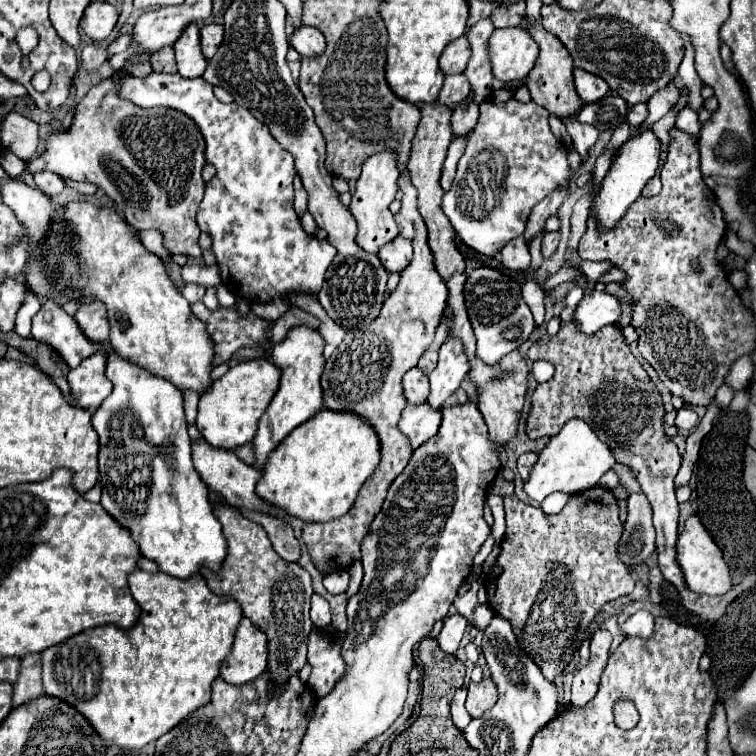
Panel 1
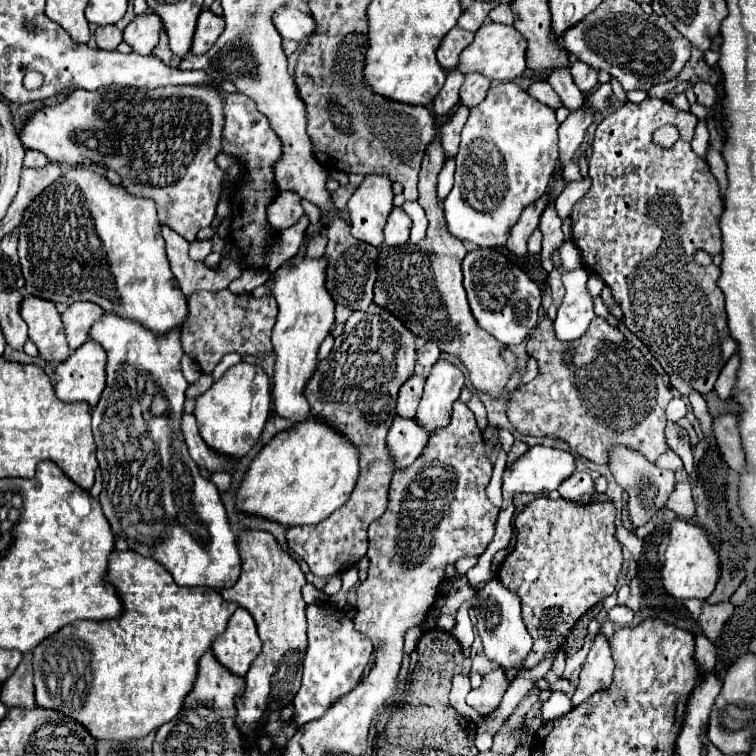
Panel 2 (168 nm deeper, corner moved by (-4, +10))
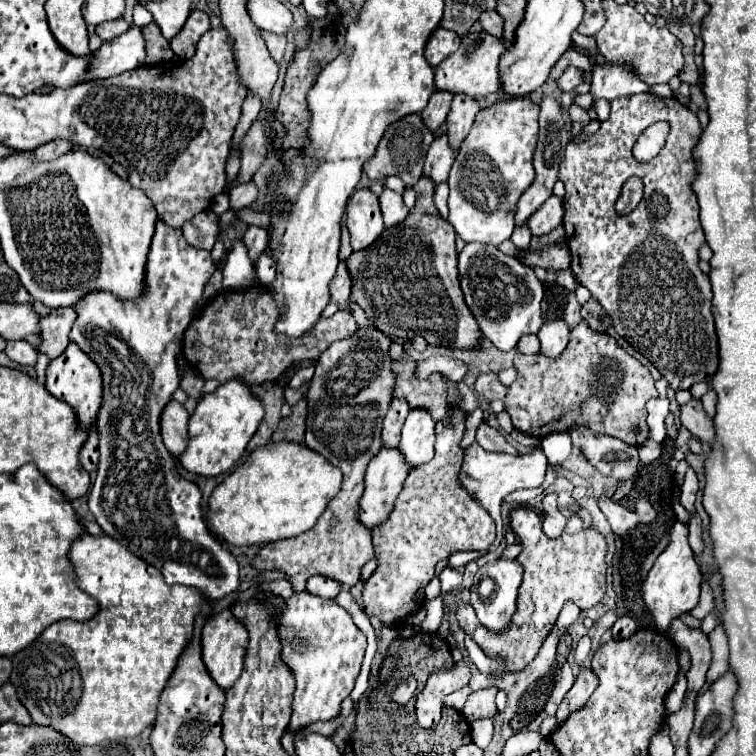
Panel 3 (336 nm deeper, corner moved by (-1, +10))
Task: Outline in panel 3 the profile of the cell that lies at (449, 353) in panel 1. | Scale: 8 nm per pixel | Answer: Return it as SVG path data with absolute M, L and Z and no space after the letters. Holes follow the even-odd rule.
M423 409L411 411L405 419L399 453L407 461L409 469L423 465L433 459L433 441L435 441L435 421Z

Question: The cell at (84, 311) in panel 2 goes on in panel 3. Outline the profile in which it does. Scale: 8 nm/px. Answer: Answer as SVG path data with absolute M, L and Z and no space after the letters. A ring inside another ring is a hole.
M73 307L53 309L47 317L39 321L41 327L41 341L37 345L39 353L45 353L49 359L59 357L67 345L69 345L69 325L73 325L77 313L73 313Z

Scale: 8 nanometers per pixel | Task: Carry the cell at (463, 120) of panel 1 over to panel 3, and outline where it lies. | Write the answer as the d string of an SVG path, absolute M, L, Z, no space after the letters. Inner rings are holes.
M441 135L429 147L425 167L423 167L423 175L429 177L435 185L445 183L449 177L449 169L451 169L453 161L455 161L455 157L453 157L453 153L449 153L449 143L445 141L445 135Z

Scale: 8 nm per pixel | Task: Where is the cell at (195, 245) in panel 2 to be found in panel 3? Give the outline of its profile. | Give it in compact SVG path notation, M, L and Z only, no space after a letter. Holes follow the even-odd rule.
M213 209L197 213L183 225L183 235L189 241L189 245L211 251L219 235L219 215Z

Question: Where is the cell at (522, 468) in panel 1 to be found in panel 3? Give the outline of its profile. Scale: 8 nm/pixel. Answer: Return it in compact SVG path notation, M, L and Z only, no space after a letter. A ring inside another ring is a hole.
M481 423L481 427L479 427L479 431L477 431L477 443L485 449L485 451L497 451L497 453L517 453L515 451L515 447L511 447L507 441L505 441L505 437L497 431L497 429L493 429L493 427L489 427L487 423Z

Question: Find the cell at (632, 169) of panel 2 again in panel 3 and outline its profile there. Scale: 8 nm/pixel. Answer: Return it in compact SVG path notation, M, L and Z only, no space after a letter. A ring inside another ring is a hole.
M639 93L639 95L633 95L633 97L621 97L621 99L615 99L611 103L611 115L607 121L601 123L599 131L585 137L581 143L569 143L567 149L565 149L565 159L559 167L559 181L563 181L565 185L565 199L563 199L563 207L565 207L565 217L563 217L563 225L565 225L565 239L567 239L567 245L569 245L569 251L571 251L571 271L575 275L575 279L587 287L591 291L591 297L607 311L607 315L611 317L613 321L613 327L615 331L629 343L633 345L645 359L649 359L657 371L669 381L669 385L673 389L689 389L693 383L699 383L699 381L709 381L709 377L717 371L717 351L719 351L719 345L717 345L717 335L715 335L715 323L713 323L713 315L711 315L711 283L709 283L709 277L705 273L701 273L699 269L699 247L705 243L705 235L703 235L703 229L701 229L701 223L699 223L699 205L697 205L697 197L695 193L691 191L691 181L693 181L693 173L695 173L695 161L693 161L693 145L697 143L697 137L701 135L701 125L699 125L699 119L693 111L689 111L685 105L681 105L675 97L657 97L653 93ZM657 121L667 121L671 125L671 133L669 133L669 139L665 141L661 153L651 159L649 163L639 163L635 161L631 149L637 141L637 137L653 123ZM631 175L639 175L641 181L645 183L645 195L641 199L641 203L637 205L635 211L631 211L631 215L617 215L615 213L615 201L621 193L621 187L623 183L631 177Z

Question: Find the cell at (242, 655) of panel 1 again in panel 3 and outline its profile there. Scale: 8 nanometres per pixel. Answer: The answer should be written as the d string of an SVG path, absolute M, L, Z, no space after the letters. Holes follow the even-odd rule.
M229 609L211 615L203 627L201 657L203 657L203 663L205 663L211 679L223 691L227 691L229 685L233 685L233 681L237 681L237 677L241 675L241 661L245 657L245 641L247 639L249 639L249 635L245 633L245 629L241 629L241 623L233 617L233 613Z

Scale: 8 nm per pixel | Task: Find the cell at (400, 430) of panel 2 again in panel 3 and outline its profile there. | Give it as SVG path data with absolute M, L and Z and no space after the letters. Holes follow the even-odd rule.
M381 449L371 459L365 473L365 491L359 499L357 519L361 525L371 531L387 521L407 473L397 449Z

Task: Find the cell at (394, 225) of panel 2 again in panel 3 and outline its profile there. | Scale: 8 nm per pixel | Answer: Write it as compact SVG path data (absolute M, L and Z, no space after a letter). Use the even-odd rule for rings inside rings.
M383 187L383 193L379 195L379 205L381 205L385 227L399 225L409 213L409 209L403 203L403 197L399 193L391 191L389 187Z

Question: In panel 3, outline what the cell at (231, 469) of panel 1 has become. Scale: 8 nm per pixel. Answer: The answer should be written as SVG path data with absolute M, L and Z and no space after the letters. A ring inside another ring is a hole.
M171 399L161 413L159 427L161 427L163 443L169 449L169 453L173 453L173 455L181 455L185 451L187 421L189 421L189 413L185 411L185 407L181 403L177 403L175 399Z

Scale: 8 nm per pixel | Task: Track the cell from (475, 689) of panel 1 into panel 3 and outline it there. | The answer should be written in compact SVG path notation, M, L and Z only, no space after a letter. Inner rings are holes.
M489 687L489 689L471 693L463 707L463 717L469 723L477 721L477 719L485 719L485 717L495 717L495 713L497 713L495 695L497 695L497 687Z

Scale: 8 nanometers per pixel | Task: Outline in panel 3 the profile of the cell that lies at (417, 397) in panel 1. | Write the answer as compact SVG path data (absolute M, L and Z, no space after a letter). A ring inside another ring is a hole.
M393 399L389 405L389 413L385 415L383 421L383 431L381 431L381 443L387 449L395 449L401 437L401 425L405 417L409 415L409 407L401 399Z

